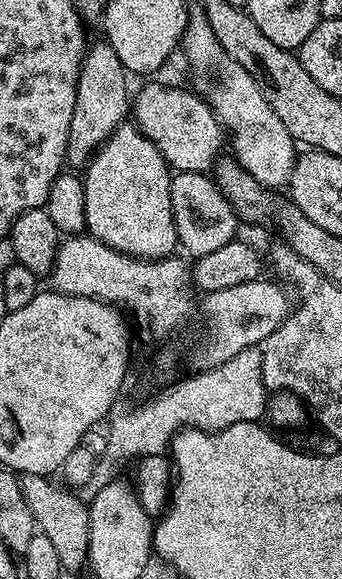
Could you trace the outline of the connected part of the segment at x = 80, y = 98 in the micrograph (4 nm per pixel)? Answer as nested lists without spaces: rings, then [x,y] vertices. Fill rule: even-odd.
[[[97,39],[93,45],[91,42],[85,48],[74,95],[74,115],[70,115],[69,135],[66,139],[66,161],[69,166],[87,166],[105,139],[125,122],[130,113],[128,80],[130,77],[122,67],[122,59],[114,55],[114,47],[110,47],[108,41]]]

